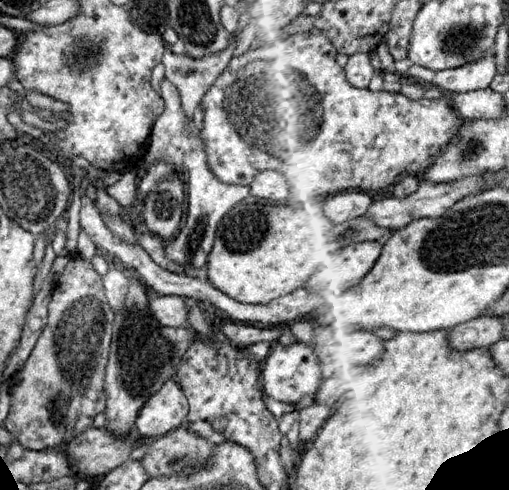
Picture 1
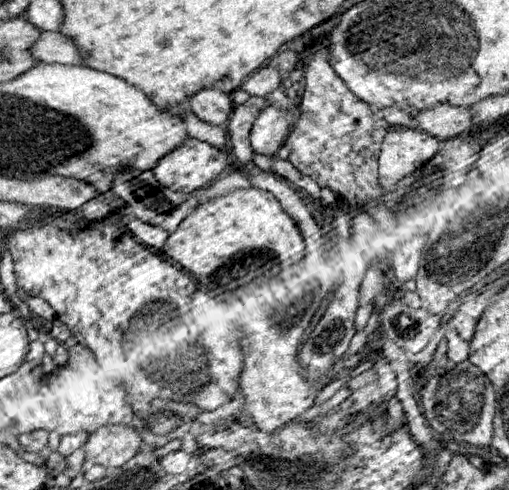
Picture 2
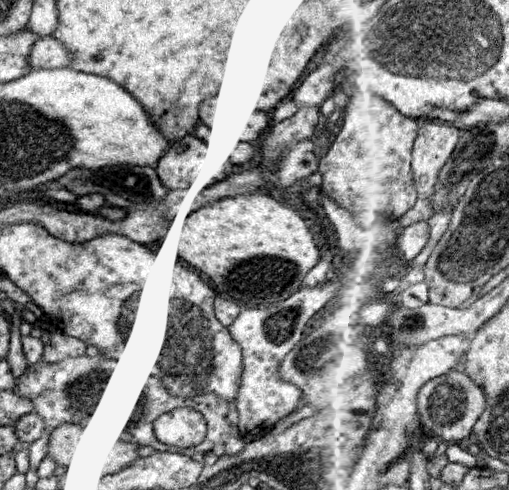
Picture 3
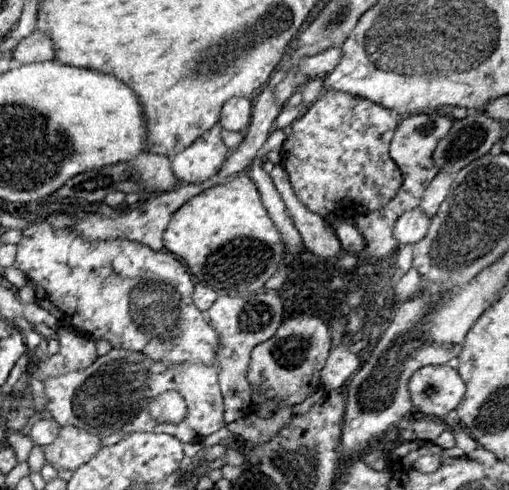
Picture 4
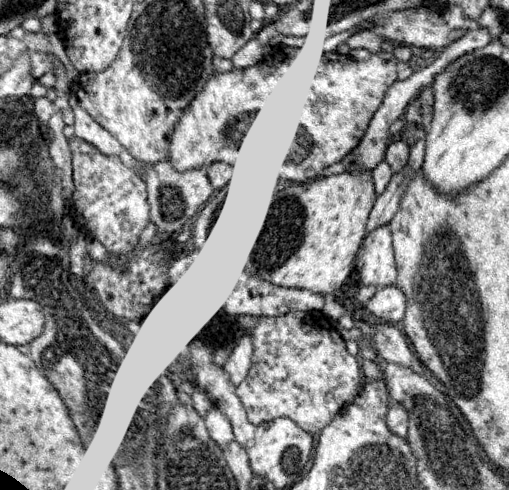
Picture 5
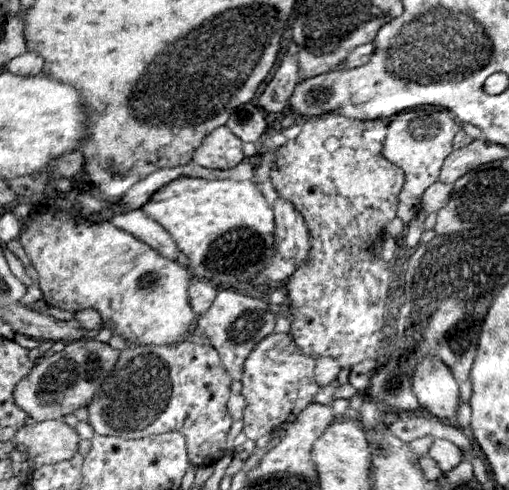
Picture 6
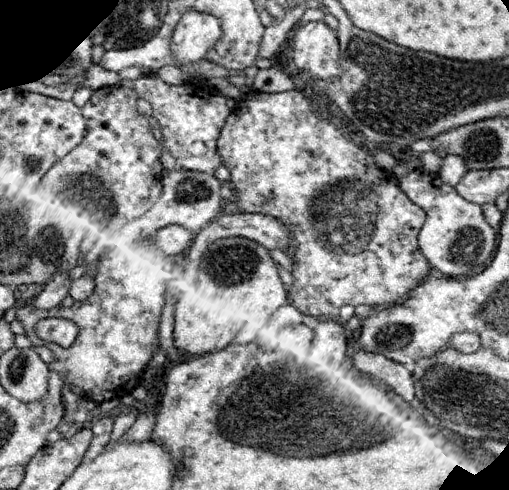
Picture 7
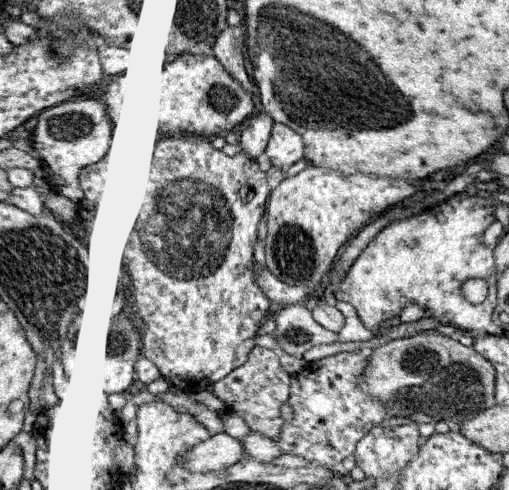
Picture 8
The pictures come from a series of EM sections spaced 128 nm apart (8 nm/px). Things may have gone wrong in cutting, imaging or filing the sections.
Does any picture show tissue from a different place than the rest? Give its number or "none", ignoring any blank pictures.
none

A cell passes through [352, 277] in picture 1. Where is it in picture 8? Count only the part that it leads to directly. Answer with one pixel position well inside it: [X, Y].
[283, 148]

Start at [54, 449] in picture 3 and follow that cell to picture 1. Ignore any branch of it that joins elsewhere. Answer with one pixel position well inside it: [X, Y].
[283, 3]

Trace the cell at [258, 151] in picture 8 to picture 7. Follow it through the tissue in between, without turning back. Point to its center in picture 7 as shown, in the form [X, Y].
[329, 345]

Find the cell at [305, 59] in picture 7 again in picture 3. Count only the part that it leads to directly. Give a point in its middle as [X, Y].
[450, 405]

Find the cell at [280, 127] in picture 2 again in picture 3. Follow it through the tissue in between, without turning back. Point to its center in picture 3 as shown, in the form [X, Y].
[302, 162]

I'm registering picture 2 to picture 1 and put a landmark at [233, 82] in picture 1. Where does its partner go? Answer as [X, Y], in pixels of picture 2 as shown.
[196, 408]

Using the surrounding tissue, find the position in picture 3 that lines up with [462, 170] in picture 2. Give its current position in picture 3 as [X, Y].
[482, 158]

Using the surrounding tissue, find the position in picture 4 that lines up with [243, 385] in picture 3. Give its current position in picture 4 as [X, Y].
[224, 369]

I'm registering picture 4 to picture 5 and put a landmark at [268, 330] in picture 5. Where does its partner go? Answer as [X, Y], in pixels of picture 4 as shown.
[312, 211]

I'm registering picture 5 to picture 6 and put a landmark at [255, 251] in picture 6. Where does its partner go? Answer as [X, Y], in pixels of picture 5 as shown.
[274, 248]

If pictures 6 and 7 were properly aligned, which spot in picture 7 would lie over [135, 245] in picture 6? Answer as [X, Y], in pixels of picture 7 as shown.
[153, 312]

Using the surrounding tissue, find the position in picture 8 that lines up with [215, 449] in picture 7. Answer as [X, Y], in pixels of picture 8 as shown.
[420, 103]

